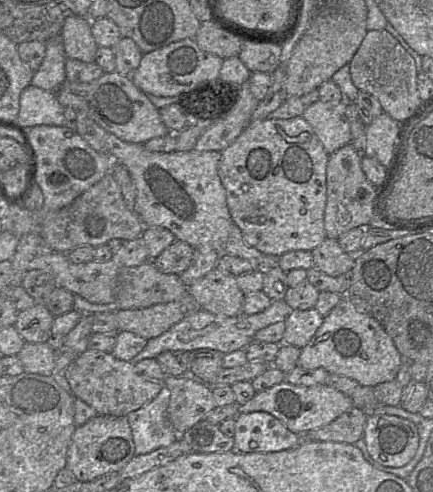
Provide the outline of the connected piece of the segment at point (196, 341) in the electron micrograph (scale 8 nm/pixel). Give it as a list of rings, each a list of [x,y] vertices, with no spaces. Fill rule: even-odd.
[[[273,301],[264,311],[247,315],[242,313],[235,317],[215,315],[204,310],[189,312],[185,317],[162,335],[147,340],[145,348],[138,353],[131,363],[134,365],[144,359],[156,358],[165,351],[192,352],[199,349],[211,349],[228,354],[237,350],[245,349],[252,341],[255,334],[274,323],[284,322],[293,309],[284,301]]]

